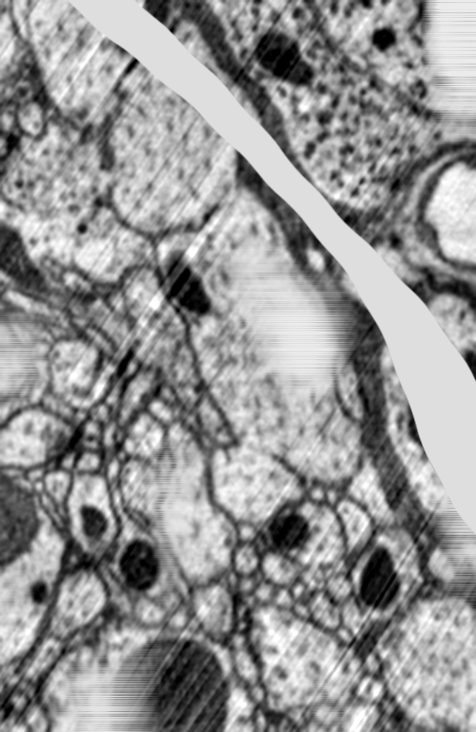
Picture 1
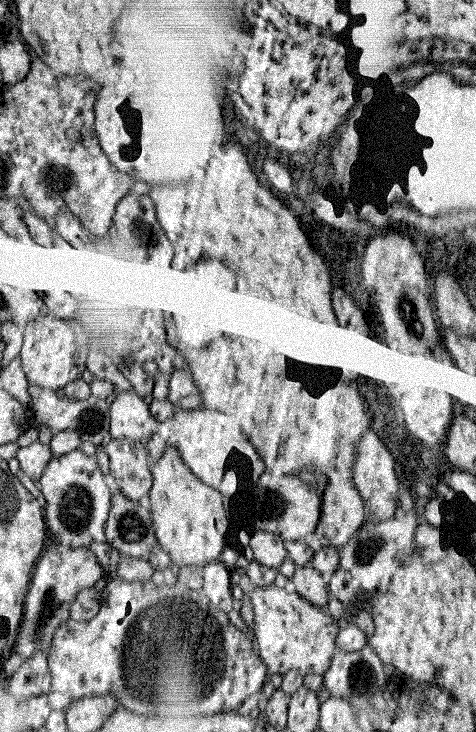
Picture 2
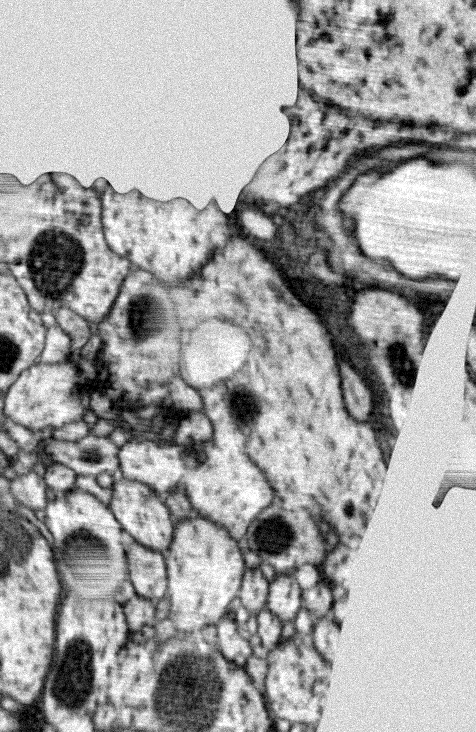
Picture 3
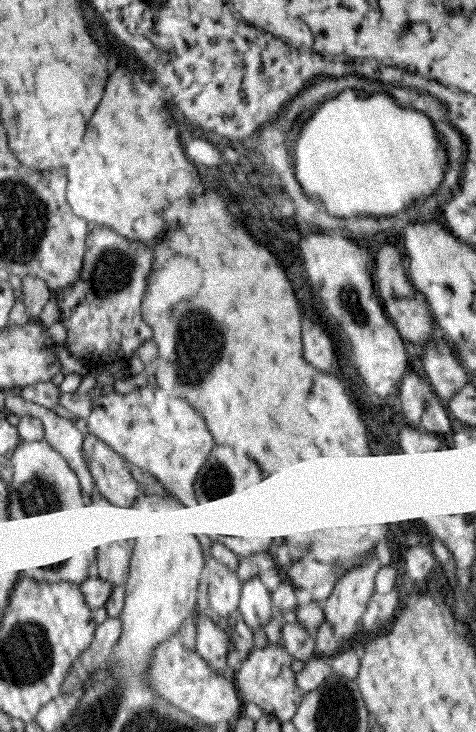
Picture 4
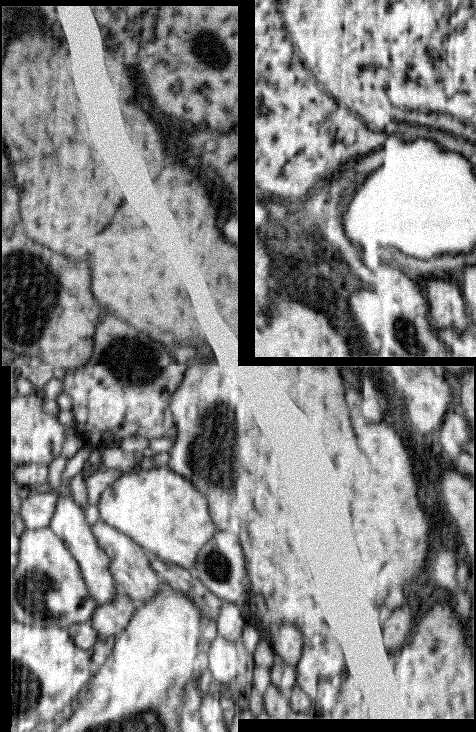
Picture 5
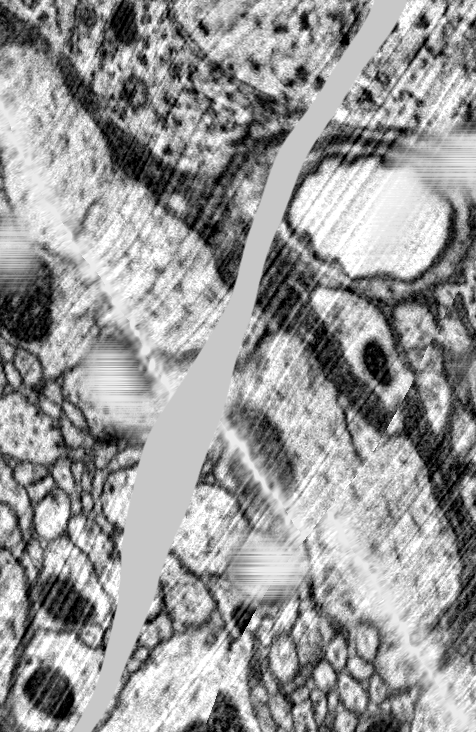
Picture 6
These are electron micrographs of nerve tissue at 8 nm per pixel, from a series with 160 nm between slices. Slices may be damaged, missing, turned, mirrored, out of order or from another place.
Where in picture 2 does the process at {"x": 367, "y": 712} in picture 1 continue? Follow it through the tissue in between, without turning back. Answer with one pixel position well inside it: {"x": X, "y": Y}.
{"x": 354, "y": 675}

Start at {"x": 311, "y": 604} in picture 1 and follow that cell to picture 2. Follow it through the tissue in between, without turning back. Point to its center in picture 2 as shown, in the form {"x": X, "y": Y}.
{"x": 308, "y": 582}

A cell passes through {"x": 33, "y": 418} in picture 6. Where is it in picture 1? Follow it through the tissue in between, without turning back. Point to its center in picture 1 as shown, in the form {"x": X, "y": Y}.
{"x": 82, "y": 376}

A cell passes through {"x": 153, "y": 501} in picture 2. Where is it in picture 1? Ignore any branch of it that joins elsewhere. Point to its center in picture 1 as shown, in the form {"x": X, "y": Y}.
{"x": 203, "y": 538}

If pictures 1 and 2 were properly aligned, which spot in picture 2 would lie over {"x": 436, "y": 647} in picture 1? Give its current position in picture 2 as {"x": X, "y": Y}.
{"x": 432, "y": 590}

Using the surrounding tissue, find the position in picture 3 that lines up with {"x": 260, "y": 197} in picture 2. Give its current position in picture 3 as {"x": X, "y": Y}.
{"x": 261, "y": 256}

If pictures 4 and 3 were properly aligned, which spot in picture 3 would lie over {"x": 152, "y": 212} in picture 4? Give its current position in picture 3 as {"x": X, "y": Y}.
{"x": 188, "y": 279}

